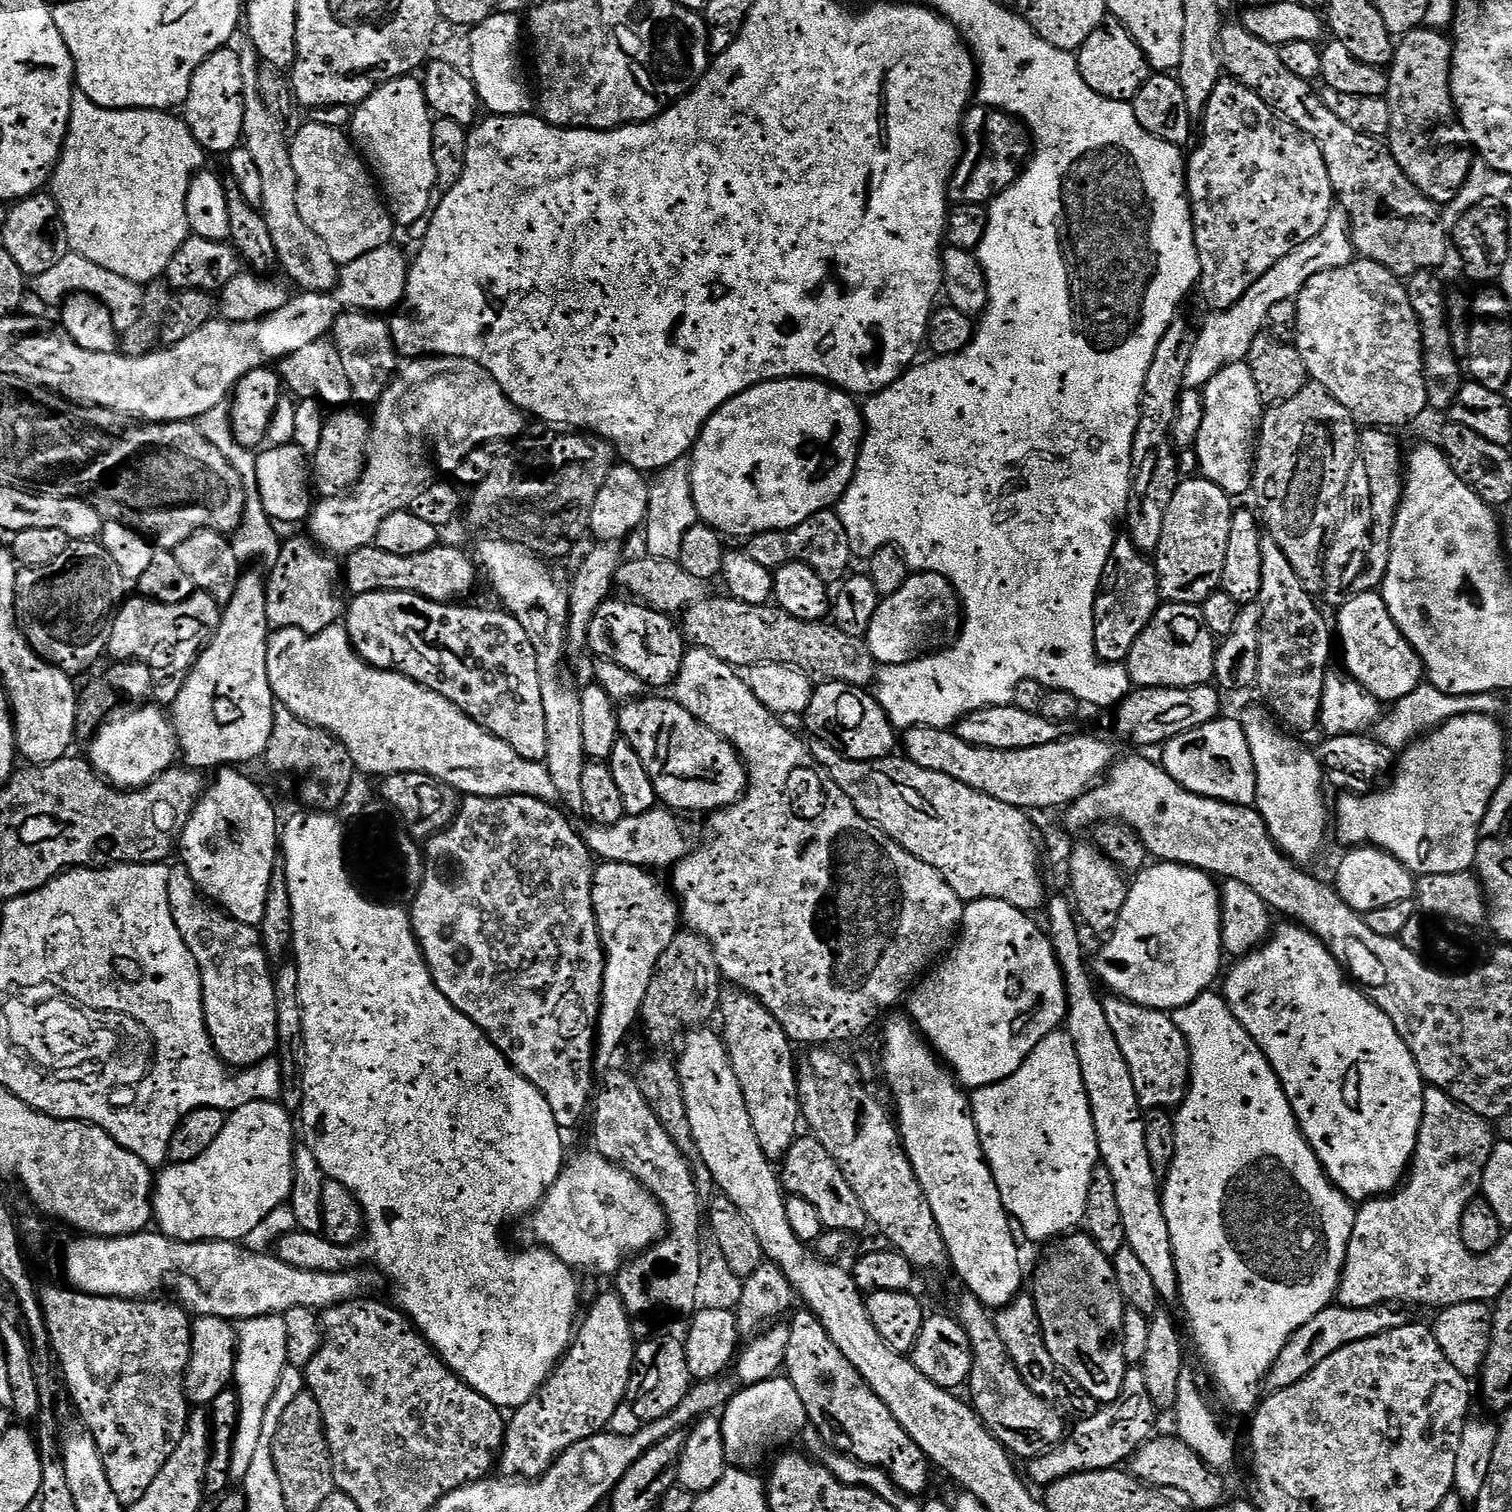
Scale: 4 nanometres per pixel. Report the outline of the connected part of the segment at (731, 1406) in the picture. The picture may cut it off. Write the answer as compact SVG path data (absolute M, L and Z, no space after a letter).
M775 1376L760 1383L739 1389L721 1413L723 1442L729 1459L744 1456L748 1464L756 1460L758 1452L772 1444L784 1444L808 1426L808 1415L798 1392L786 1376Z

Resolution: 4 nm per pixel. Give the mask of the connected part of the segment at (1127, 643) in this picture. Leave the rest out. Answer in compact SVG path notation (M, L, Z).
M1117 535L1114 550L1110 550L1106 570L1100 579L1100 592L1096 595L1096 609L1094 610L1096 657L1105 664L1123 665L1130 654L1130 646L1134 646L1134 642L1138 642L1138 634L1142 634L1142 630L1146 630L1146 626L1154 618L1161 603L1160 583L1155 563L1145 553L1138 551L1134 542L1129 540L1127 535Z

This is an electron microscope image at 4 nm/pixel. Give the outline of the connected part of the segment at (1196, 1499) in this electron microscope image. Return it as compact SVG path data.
M1160 1436L1147 1440L1141 1448L1132 1455L1130 1471L1143 1484L1150 1484L1153 1488L1173 1488L1186 1494L1189 1505L1195 1508L1221 1507L1224 1496L1224 1484L1221 1473L1213 1472L1202 1462L1202 1458L1186 1442L1172 1436Z

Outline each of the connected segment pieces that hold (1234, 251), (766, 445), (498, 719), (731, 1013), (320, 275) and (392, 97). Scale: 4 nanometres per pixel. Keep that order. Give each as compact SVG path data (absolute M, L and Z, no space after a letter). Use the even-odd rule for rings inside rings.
M1221 78L1218 86L1214 86L1214 94L1210 94L1210 102L1206 102L1202 123L1198 128L1200 145L1186 160L1188 205L1192 208L1194 242L1200 263L1198 292L1204 295L1212 312L1225 312L1270 266L1286 258L1302 242L1310 242L1326 226L1334 211L1334 197L1326 158L1322 158L1318 142L1289 120L1271 112L1266 102L1245 84Z
M790 376L787 380L763 380L761 384L756 384L754 387L746 389L742 394L730 398L730 402L723 404L706 422L706 426L701 430L700 437L696 439L690 453L693 500L699 519L725 537L744 536L743 538L751 538L757 536L759 532L777 532L783 528L793 528L806 522L806 518L810 518L814 514L829 511L843 498L844 491L850 486L850 482L854 478L856 463L860 457L860 445L864 443L866 429L862 408L859 403L855 404L855 402L857 403L842 388L825 384L822 380L799 376Z
M375 592L352 596L346 608L348 637L367 664L400 672L423 688L442 694L442 698L454 702L454 706L462 709L487 732L506 742L522 758L547 761L542 682L538 674L538 658L534 654L534 646L530 646L530 638L526 638L526 630L522 630L522 626L507 611L483 612L480 608L460 607L464 606L452 602L440 604L409 592Z
M735 986L721 991L718 1016L724 1019L724 1047L728 1049L732 1069L740 1083L758 1146L762 1146L762 1154L766 1154L768 1160L783 1161L798 1138L796 1127L802 1124L798 1060L792 1057L793 1041L770 1010Z
M250 46L239 49L243 80L243 143L250 150L254 162L261 172L264 221L274 240L277 261L286 270L289 278L298 284L297 289L310 293L327 293L336 288L340 266L334 262L330 250L322 238L307 226L298 211L297 174L291 152L291 145L282 132L280 118L265 103L258 90L258 74L262 64L255 50Z
M415 75L399 76L376 88L370 98L355 105L352 114L351 139L378 181L395 223L404 230L421 223L434 204L432 191L438 185L432 157L433 123L423 83Z

